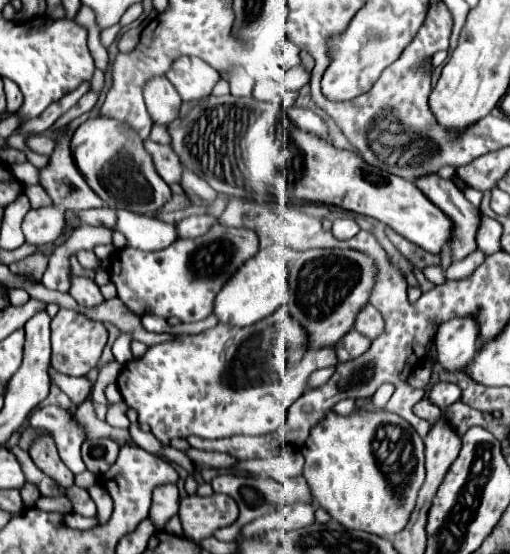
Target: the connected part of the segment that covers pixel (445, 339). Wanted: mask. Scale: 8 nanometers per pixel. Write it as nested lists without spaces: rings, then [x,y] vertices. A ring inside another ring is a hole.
[[[456,317],[438,327],[436,347],[438,347],[438,363],[448,371],[460,371],[472,355],[476,355],[480,337],[480,325],[476,317]]]

